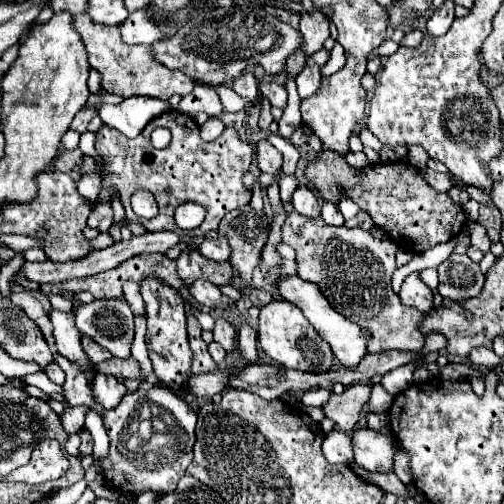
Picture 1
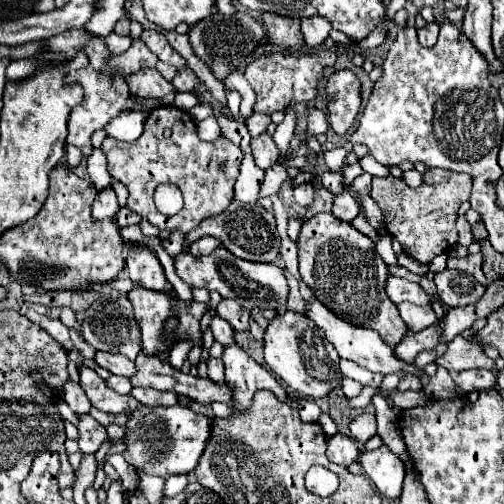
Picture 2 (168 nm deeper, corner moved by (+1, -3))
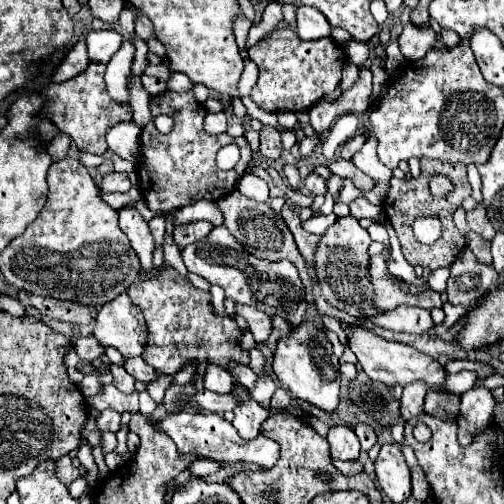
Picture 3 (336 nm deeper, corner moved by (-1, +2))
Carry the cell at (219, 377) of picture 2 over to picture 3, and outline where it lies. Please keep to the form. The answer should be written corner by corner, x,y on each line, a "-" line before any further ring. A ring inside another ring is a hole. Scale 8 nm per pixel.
210,364
204,374
204,388
216,394
228,394
234,388
234,380
226,370
216,364

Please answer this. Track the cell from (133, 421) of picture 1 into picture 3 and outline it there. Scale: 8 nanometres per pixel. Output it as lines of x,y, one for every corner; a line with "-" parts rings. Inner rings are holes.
182,410
182,412
176,412
176,414
170,414
166,416
160,424
158,424
158,430
166,432
178,446
178,452
184,452
184,454
196,454
196,456
202,456
202,458
210,458
210,460
218,460
218,462
236,462
236,460
246,460
246,462
258,462
266,468
272,468
278,460
278,454
280,454
280,448
278,448
278,442
266,438
266,436
258,436
250,442
244,442
238,432
234,430
234,426
230,422
226,422
220,414
198,414
198,412
188,412
188,410

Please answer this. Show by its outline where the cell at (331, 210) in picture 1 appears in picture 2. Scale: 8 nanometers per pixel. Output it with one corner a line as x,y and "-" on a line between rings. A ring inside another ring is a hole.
342,193
342,195
334,197
334,201
332,201
332,213
336,215
336,219
350,223
358,215
358,205
350,197
350,193

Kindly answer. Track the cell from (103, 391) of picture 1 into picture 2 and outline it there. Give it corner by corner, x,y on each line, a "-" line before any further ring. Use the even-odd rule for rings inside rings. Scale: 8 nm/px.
110,375
110,377
106,379
106,385
108,385
110,389
114,389
116,393
120,393
120,395
128,395
128,393
132,391
130,381
128,381
126,377
118,377
118,375

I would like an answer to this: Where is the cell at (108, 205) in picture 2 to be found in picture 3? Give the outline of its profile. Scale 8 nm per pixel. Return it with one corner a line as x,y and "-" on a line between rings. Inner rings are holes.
110,172
108,176
104,176
100,190
102,192
128,192
130,190
130,180
126,172

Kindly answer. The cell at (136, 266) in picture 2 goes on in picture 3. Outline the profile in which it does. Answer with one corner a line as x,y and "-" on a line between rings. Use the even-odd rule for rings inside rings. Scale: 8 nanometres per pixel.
124,206
118,210
118,224
122,232
128,236
132,248
138,252
142,270
148,270
152,266
152,252
154,252
154,238
150,234
148,222
136,212
134,206

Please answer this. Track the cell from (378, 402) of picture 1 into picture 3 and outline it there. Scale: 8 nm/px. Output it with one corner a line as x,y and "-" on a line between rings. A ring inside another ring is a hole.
360,422
354,424
354,432
360,438
362,450
370,450
376,444
376,434
374,434
374,430
368,424
360,424

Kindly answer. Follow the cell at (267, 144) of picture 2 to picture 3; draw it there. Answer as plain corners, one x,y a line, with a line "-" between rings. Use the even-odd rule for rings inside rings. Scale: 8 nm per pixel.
264,126
260,130
260,152
268,160
278,160
282,154
282,138
280,132
272,126

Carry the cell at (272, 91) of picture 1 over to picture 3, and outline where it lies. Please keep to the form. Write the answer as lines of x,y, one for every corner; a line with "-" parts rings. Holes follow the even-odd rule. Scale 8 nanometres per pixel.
278,28
264,40
248,50
256,62
260,76
250,92
250,98
268,112
306,112
324,96
332,94
342,78
342,66
346,60
344,50
332,38
320,38
314,42
302,40
292,28

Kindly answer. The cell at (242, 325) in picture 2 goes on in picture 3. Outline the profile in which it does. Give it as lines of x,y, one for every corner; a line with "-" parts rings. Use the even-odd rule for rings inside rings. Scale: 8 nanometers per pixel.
238,306
238,316
244,316
244,320
248,322
248,328
254,336
254,340
258,344
266,344
272,332
272,318
266,316
264,312
260,312
258,308
250,308
250,306

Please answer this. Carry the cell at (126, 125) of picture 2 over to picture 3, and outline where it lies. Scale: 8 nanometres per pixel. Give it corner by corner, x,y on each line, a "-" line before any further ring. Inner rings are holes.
118,122
108,130
106,140
112,152
116,152
120,158
128,162
138,164
138,152
142,146
138,144
138,136
140,136
140,128
134,122

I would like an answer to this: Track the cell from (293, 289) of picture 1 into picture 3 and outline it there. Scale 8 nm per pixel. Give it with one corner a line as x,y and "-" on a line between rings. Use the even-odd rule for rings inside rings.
352,328
350,348
352,348
352,352
356,354
356,358
358,358
360,366
362,366
362,370
368,374
370,380
382,382
382,384
386,384
386,386
390,386
390,388
394,388
396,384
404,388
404,386
408,386
410,382
422,380
422,382
428,386
428,390
446,392
446,390
444,390
444,382
446,382
446,370
444,370
444,366
442,366
438,360
434,360
434,358
430,358
430,356
418,352
416,348
412,348
412,346
408,346
408,344
388,342
388,340
384,340
384,338
374,336
372,332
368,332
368,330
364,330
364,328

